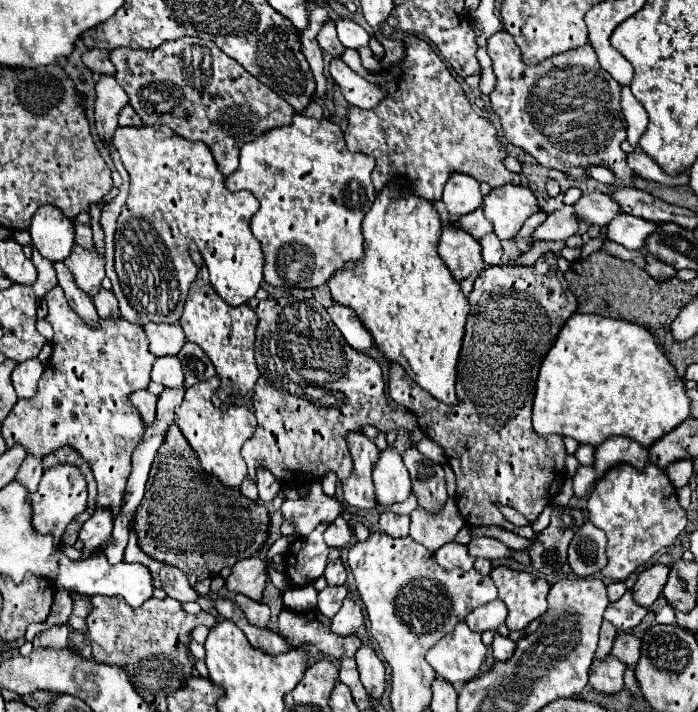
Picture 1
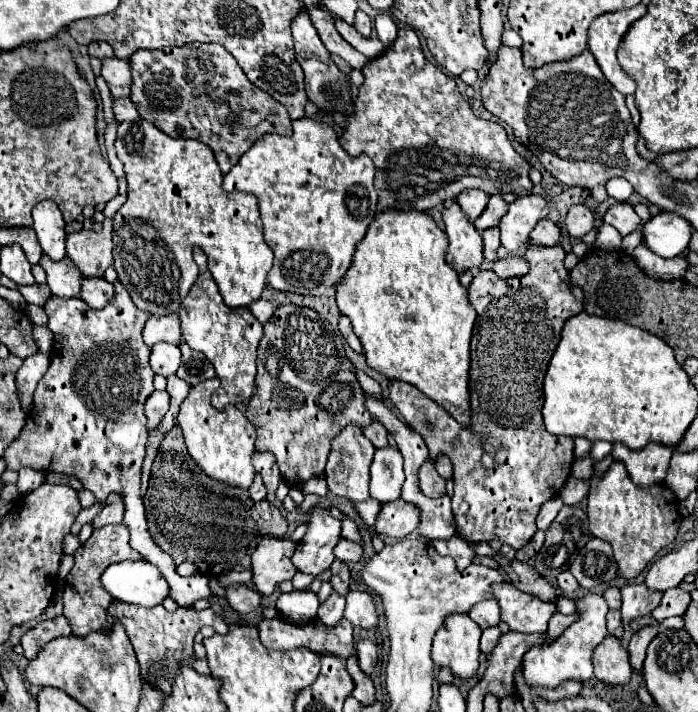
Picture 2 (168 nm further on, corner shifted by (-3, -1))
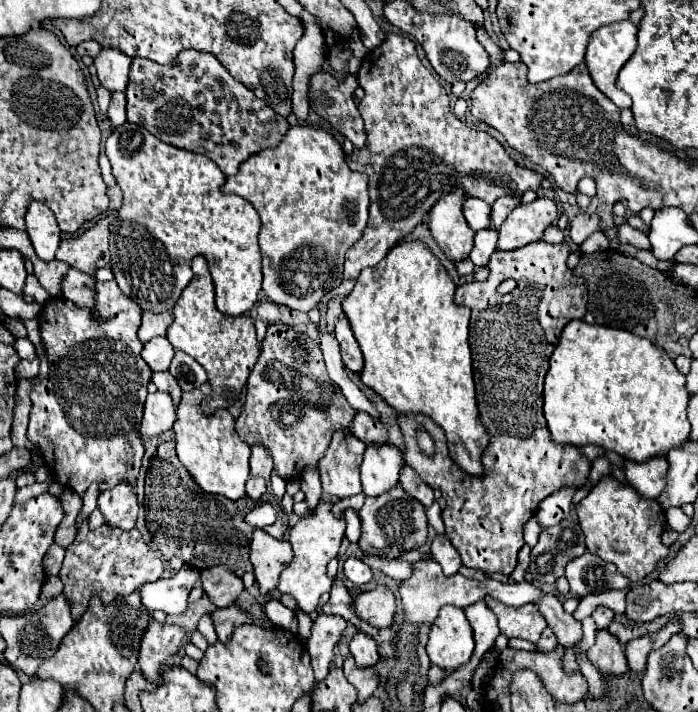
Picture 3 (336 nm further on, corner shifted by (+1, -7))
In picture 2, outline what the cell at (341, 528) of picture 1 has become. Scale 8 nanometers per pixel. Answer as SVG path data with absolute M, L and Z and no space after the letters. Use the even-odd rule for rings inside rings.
M341 537L339 543L335 545L335 557L341 561L359 561L363 557L363 549L359 543Z

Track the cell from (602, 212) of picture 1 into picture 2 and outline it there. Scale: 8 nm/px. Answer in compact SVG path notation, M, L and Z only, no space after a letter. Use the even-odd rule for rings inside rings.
M615 203L609 207L609 225L613 225L621 235L627 235L639 227L641 219L635 215L633 205Z

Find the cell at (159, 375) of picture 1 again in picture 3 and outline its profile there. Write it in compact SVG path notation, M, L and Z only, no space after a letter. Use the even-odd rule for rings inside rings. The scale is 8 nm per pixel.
M153 337L149 343L145 343L141 355L151 371L165 371L175 355L175 349L167 341L167 337Z

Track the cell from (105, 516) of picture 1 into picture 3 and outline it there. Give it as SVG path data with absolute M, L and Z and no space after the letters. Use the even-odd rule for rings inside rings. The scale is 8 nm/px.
M119 483L113 489L107 489L99 495L99 509L109 527L133 529L137 521L137 493L129 483Z

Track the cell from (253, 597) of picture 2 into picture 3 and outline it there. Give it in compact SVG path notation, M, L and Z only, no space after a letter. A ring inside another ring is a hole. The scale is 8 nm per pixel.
M225 565L203 569L201 571L201 579L203 579L203 589L205 589L207 597L217 607L227 607L227 603L237 601L237 597L243 591L241 577L237 577Z

